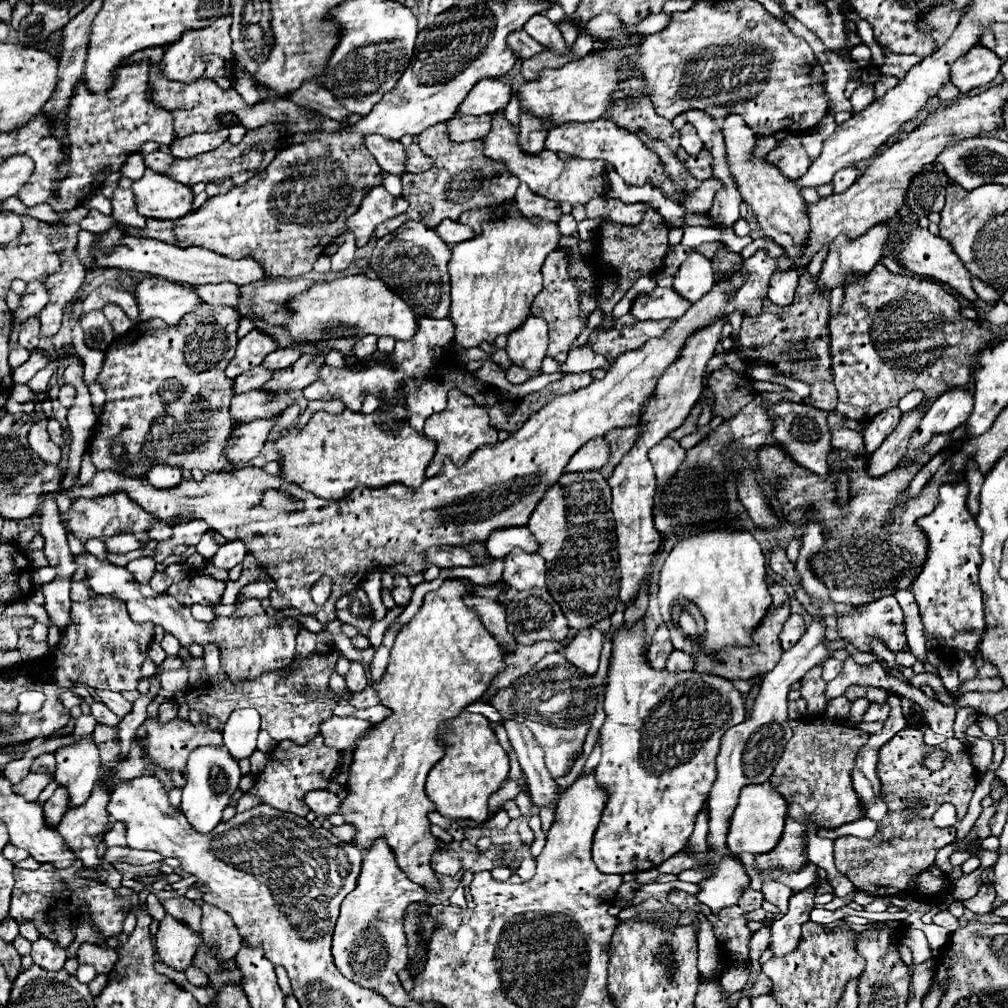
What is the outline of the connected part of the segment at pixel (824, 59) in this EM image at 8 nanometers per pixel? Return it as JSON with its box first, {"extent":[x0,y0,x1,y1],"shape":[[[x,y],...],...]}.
{"extent":[811,34,861,114],"shape":[[[813,34],[811,48],[813,48],[817,60],[821,62],[823,72],[825,72],[823,88],[825,88],[825,94],[829,98],[829,112],[835,114],[835,112],[841,112],[841,110],[851,110],[851,104],[845,98],[844,91],[848,80],[856,80],[861,77],[852,76],[852,70],[853,73],[859,71],[859,68],[856,67],[859,64],[855,64],[851,60],[841,60],[837,54],[827,50],[815,34]]]}

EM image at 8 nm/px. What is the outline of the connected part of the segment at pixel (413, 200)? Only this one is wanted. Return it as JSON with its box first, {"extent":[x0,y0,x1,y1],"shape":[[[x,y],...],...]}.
{"extent":[375,122,519,238],"shape":[[[439,122],[431,128],[427,128],[425,132],[421,132],[417,136],[417,142],[423,152],[427,152],[435,158],[435,164],[423,174],[403,174],[401,176],[403,196],[409,200],[409,208],[407,208],[407,212],[379,224],[375,228],[377,238],[391,234],[407,220],[417,220],[417,222],[433,228],[445,218],[457,220],[461,216],[461,212],[465,212],[465,210],[495,206],[499,202],[511,200],[515,196],[519,180],[507,172],[505,164],[499,164],[497,160],[487,160],[487,156],[483,156],[483,140],[455,144],[453,140],[447,138],[447,126],[443,122]]]}

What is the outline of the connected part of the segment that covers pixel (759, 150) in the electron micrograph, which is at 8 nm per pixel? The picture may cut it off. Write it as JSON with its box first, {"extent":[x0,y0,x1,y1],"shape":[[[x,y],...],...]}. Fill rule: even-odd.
{"extent":[755,136,780,156],"shape":[[[773,136],[761,137],[757,140],[757,146],[755,146],[755,156],[765,156],[770,152],[773,147],[777,147],[780,142],[776,142],[772,138]]]}

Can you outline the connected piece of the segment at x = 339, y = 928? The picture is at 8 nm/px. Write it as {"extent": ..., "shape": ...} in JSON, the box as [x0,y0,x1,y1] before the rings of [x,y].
{"extent":[333,840,429,1006],"shape":[[[375,840],[373,846],[369,850],[365,850],[361,874],[357,878],[357,886],[351,894],[345,896],[345,900],[341,904],[341,914],[339,914],[337,924],[335,924],[333,958],[335,958],[335,966],[339,968],[339,972],[345,978],[353,980],[355,984],[379,992],[381,996],[387,998],[387,1002],[391,1002],[395,1006],[409,1006],[407,992],[401,988],[399,978],[397,978],[397,972],[403,970],[409,962],[407,938],[405,938],[405,932],[403,932],[403,918],[405,918],[407,906],[411,902],[421,902],[421,900],[427,900],[427,898],[429,898],[429,892],[425,888],[421,888],[419,884],[413,884],[403,874],[403,870],[397,866],[395,854],[391,852],[389,844],[385,840]]]}

